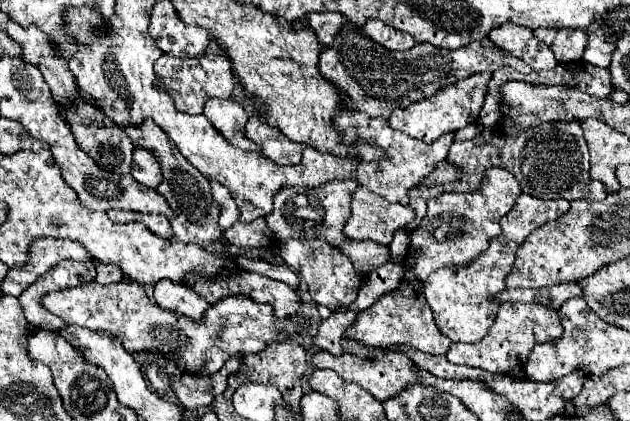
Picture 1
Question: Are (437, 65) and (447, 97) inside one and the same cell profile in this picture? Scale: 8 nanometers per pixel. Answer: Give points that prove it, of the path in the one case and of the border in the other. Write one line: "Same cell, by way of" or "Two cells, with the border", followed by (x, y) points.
Two cells, with the border (409, 106), (420, 102), (420, 100), (431, 98), (442, 88), (447, 88), (457, 81), (481, 72)

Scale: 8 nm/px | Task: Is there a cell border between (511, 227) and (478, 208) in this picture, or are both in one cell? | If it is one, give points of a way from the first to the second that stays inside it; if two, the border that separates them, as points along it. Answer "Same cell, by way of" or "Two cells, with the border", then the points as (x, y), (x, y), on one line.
Two cells, with the border (469, 266), (476, 258), (486, 253), (492, 240), (501, 236), (501, 219), (514, 208), (518, 196), (523, 193)

